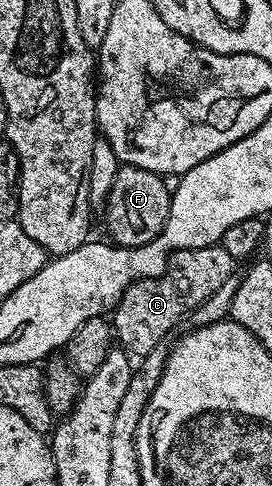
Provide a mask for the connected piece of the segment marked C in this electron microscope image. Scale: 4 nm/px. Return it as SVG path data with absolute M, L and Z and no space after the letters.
M218 244L207 248L193 248L192 250L180 250L171 252L170 259L166 261L166 269L162 276L155 280L136 280L128 286L128 290L120 298L118 305L112 313L112 327L117 343L135 357L147 356L153 348L163 343L162 339L177 326L181 320L185 321L195 308L203 307L228 282L228 278L235 275L236 262L228 250L224 250Z

